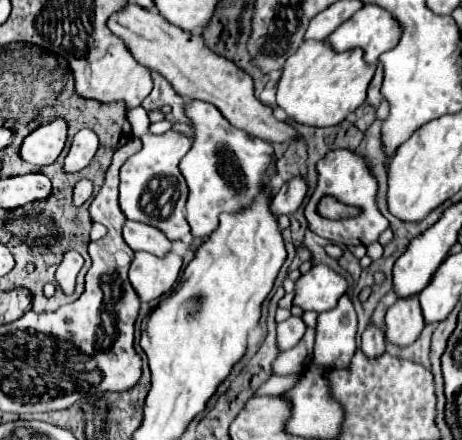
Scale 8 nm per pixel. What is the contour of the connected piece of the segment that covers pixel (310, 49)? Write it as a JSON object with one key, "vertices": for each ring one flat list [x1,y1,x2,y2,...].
{"vertices":[[306,40,284,64,278,84,278,106,288,114,288,118,300,124,336,126,366,100,366,88,374,70,376,66,366,66,360,48,334,52,326,40]]}

